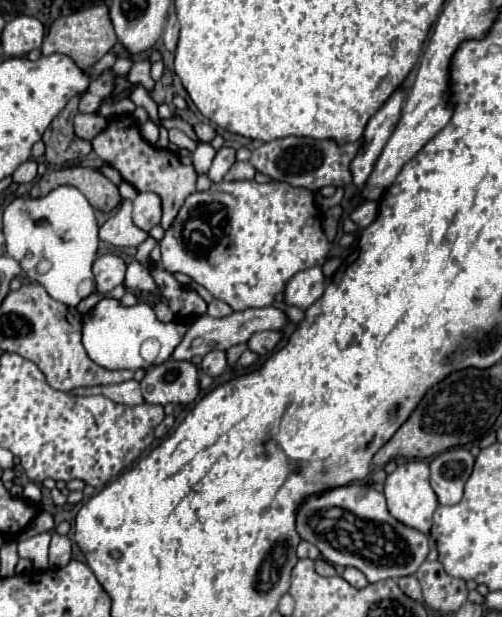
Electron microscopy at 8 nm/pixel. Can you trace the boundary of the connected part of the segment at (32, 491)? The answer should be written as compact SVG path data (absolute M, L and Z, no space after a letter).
M29 483L29 485L23 489L23 499L29 501L29 503L33 503L33 505L39 505L39 503L41 503L41 489L39 489L39 485Z

